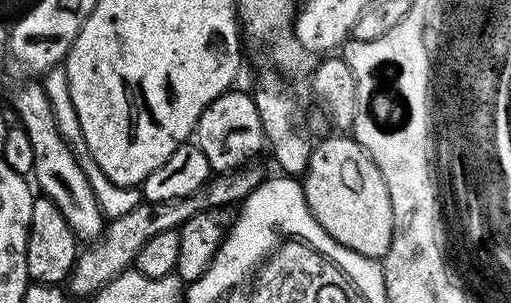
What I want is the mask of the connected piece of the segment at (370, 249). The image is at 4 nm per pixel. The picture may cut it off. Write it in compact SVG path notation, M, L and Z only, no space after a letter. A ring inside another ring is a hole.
M352 136L325 138L312 147L309 169L303 175L303 189L310 212L319 224L331 227L352 250L370 256L389 251L393 235L393 209L387 184L369 153Z

